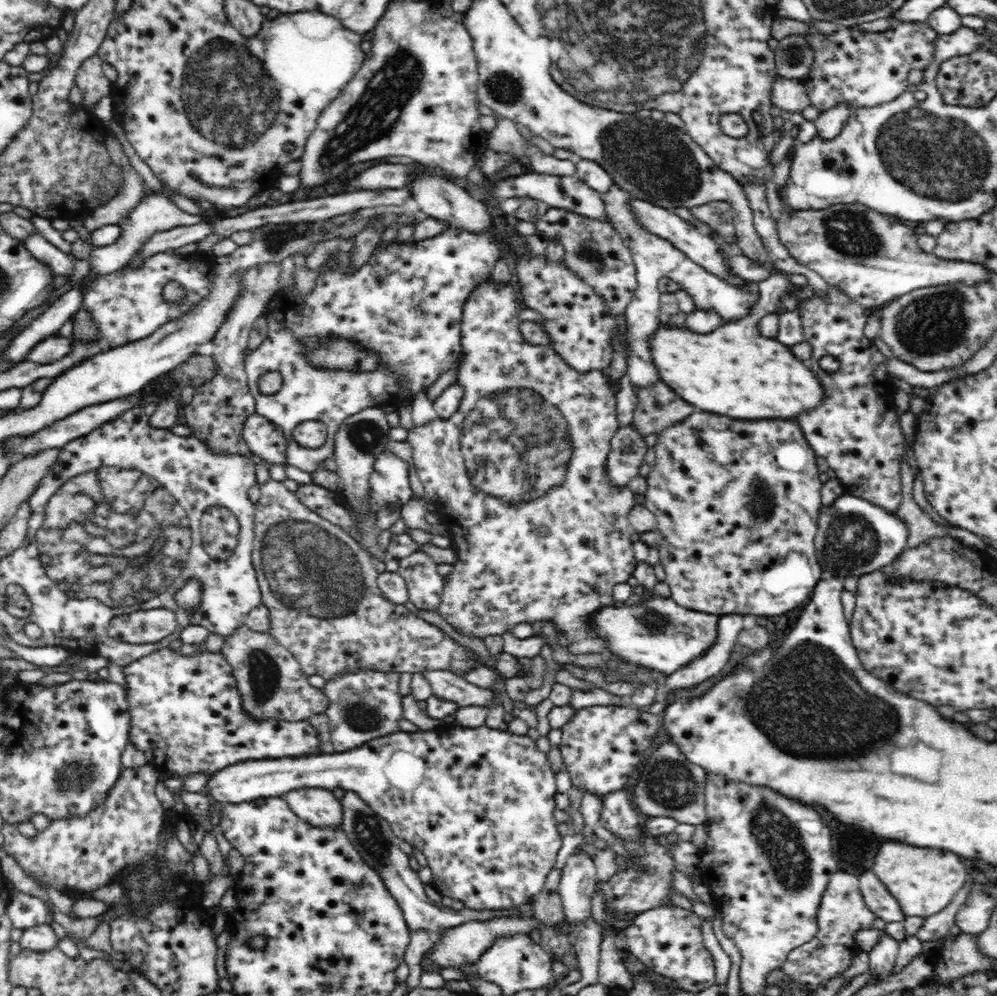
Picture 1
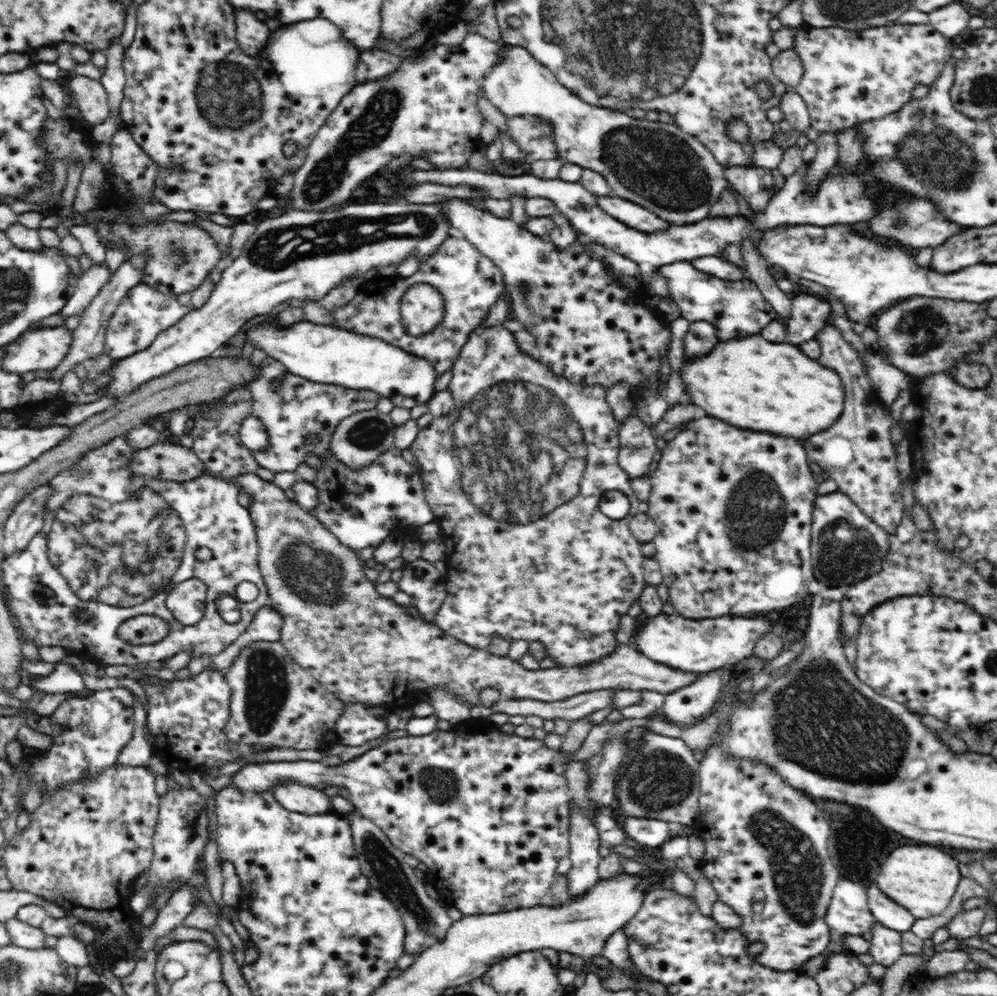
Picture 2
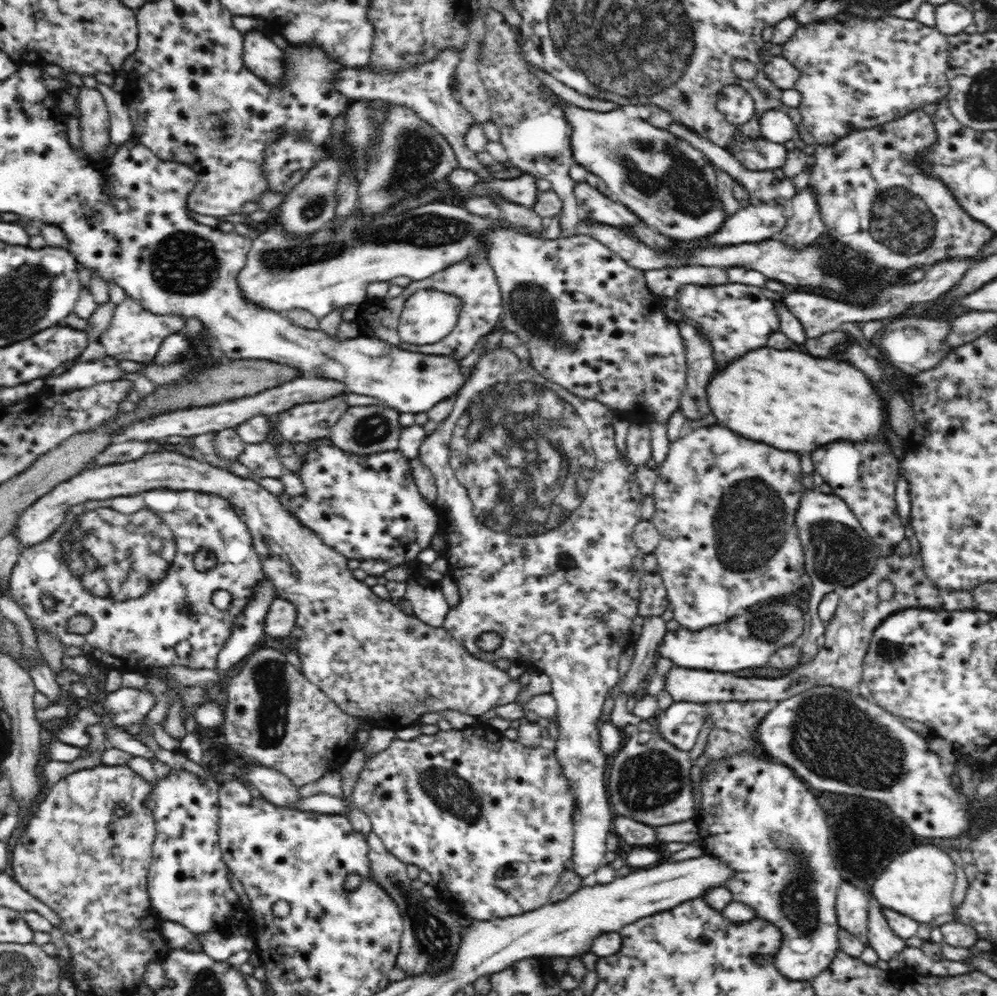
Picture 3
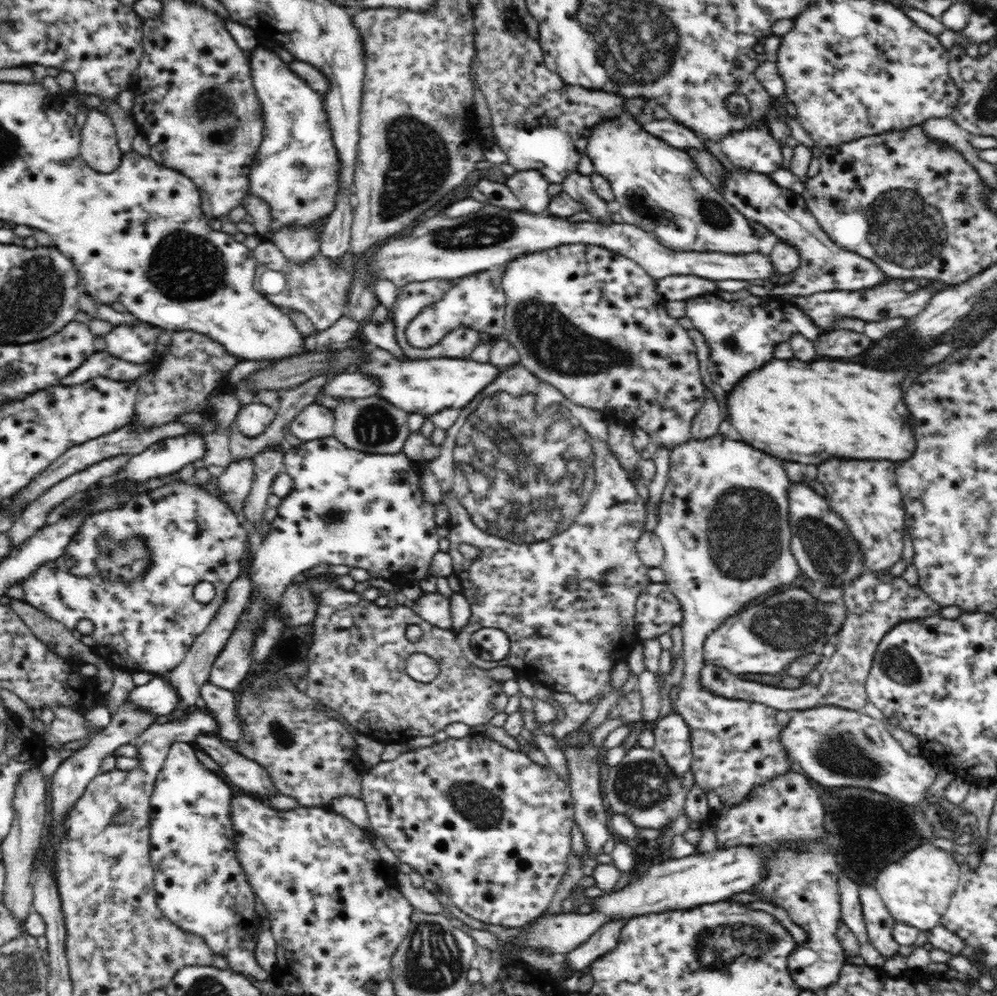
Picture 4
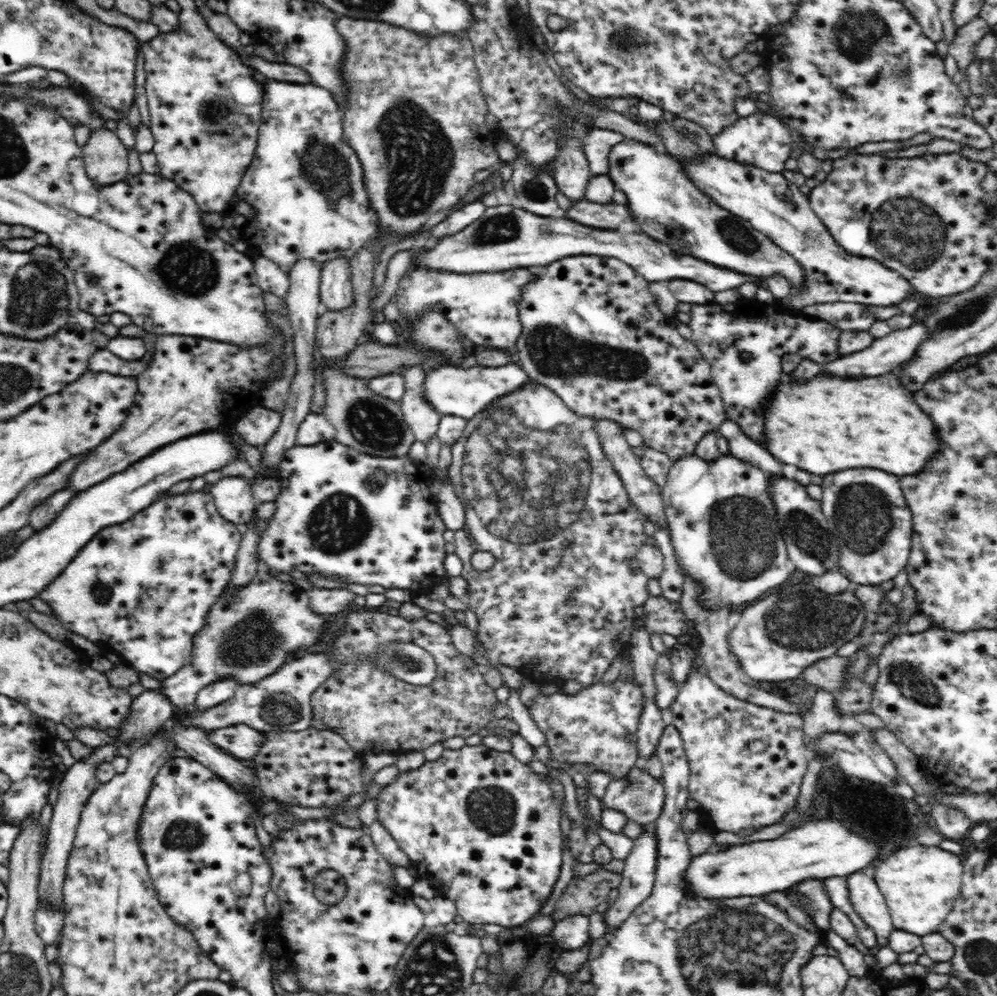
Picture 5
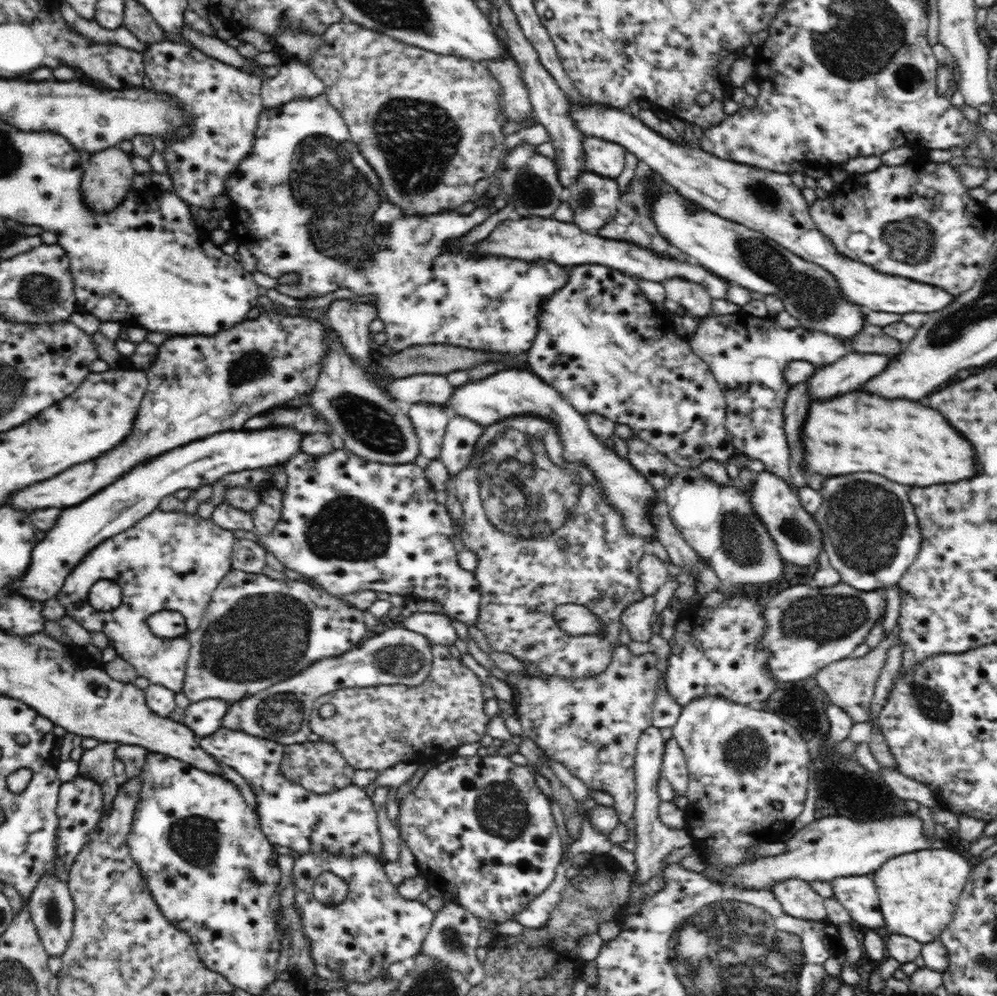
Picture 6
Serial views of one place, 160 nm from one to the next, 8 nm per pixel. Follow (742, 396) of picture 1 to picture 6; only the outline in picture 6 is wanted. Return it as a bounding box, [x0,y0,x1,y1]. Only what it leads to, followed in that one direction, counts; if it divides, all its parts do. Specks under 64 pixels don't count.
[802,392,976,486]

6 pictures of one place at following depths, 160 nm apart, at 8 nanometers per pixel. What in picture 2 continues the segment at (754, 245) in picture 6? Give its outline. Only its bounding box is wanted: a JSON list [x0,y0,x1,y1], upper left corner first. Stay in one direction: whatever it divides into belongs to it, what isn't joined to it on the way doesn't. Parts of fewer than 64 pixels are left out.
[481,42,732,225]

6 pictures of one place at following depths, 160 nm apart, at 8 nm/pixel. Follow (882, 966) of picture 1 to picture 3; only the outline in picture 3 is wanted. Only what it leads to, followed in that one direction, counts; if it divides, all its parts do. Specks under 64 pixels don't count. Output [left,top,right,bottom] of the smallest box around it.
[867,893,905,961]

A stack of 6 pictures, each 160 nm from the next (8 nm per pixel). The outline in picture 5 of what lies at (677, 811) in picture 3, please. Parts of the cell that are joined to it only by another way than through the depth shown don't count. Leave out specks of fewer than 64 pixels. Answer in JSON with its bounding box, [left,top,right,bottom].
[600,765,665,826]

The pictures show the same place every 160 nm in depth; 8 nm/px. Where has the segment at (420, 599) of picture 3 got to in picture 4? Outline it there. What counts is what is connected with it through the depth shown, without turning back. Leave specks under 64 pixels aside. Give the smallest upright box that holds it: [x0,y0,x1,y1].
[409,592,451,629]

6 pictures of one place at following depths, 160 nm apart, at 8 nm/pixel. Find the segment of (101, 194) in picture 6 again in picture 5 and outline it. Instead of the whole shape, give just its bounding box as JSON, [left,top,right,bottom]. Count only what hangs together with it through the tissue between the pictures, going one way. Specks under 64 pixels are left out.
[83,126,128,186]

